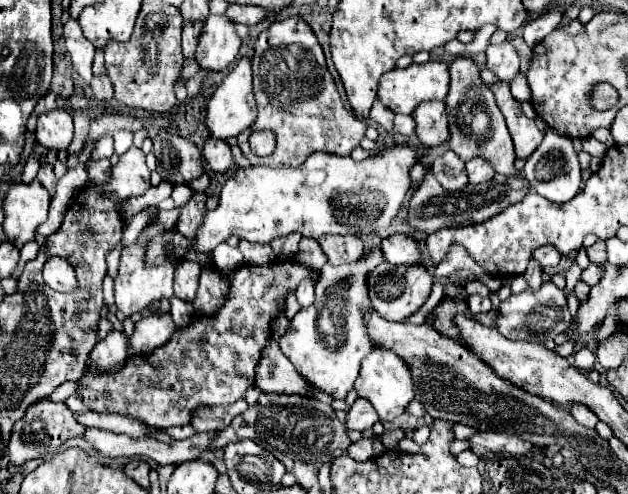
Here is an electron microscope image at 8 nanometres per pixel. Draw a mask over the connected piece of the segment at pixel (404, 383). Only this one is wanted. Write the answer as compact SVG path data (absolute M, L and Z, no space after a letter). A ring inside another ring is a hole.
M379 345L363 359L359 377L355 381L355 391L359 397L367 399L375 407L379 421L383 421L383 423L393 421L397 415L401 415L415 397L409 365L399 355L391 353L391 349L383 349Z

